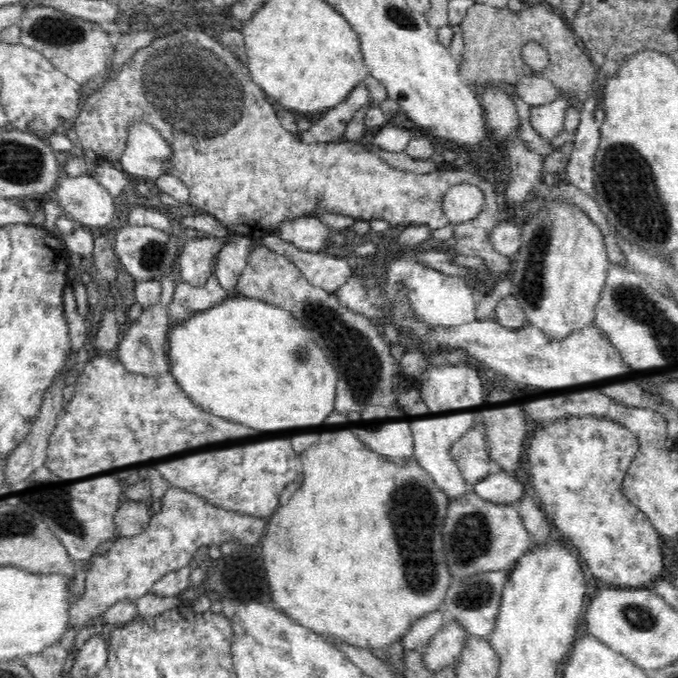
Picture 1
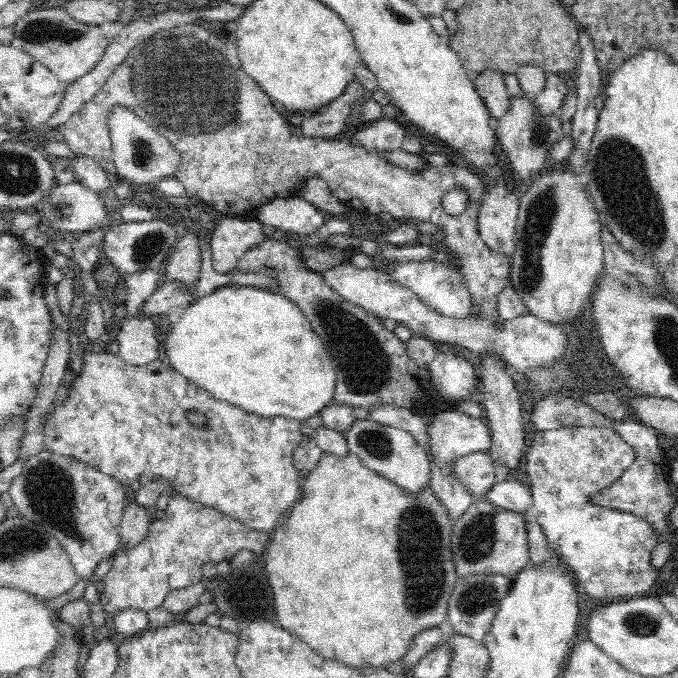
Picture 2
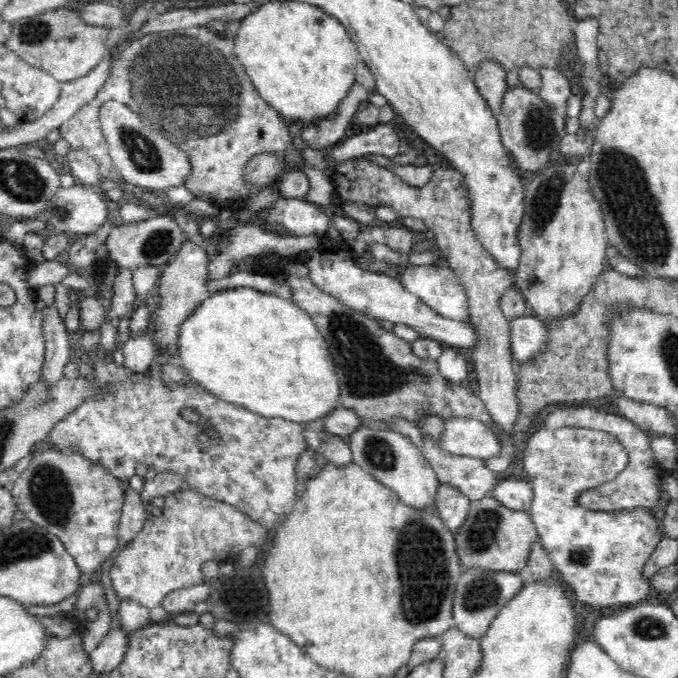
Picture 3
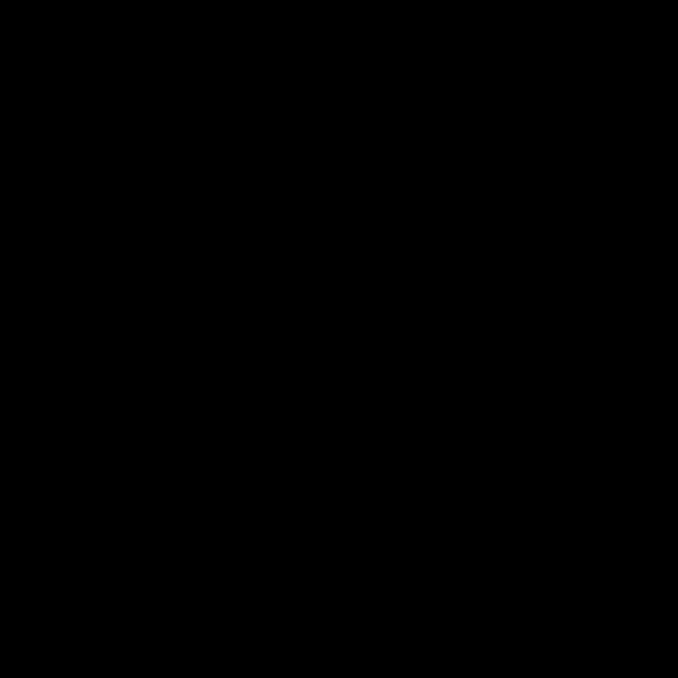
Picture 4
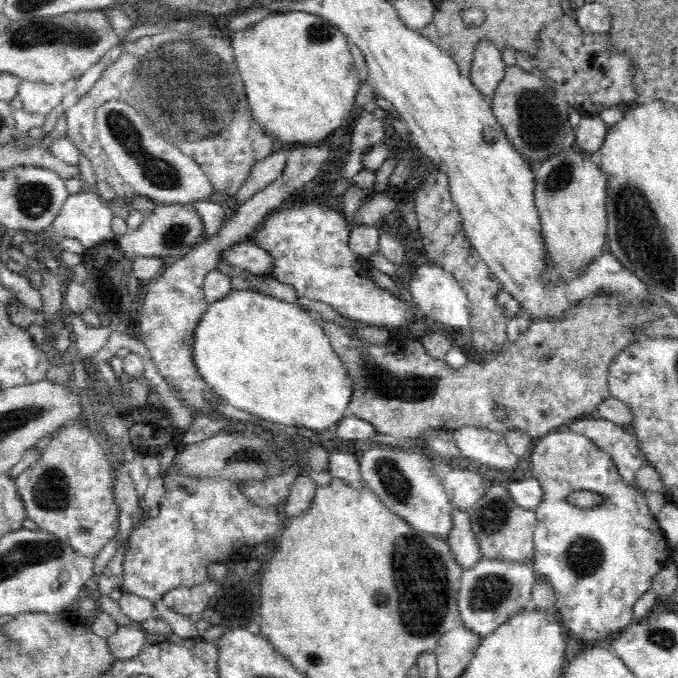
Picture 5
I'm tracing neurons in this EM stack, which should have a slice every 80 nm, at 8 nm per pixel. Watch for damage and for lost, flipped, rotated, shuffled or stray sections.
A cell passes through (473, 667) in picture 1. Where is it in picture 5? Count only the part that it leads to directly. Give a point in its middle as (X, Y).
(459, 647)

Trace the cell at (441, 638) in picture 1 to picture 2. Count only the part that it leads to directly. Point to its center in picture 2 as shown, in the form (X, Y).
(435, 666)

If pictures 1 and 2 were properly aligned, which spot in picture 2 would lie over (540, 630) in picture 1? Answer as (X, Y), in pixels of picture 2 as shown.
(536, 633)

